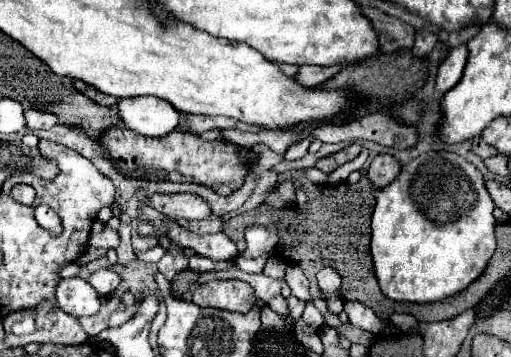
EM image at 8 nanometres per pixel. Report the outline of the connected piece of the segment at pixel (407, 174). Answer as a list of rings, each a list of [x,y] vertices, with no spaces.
[[[431,151],[427,155],[421,155],[417,159],[413,159],[411,163],[403,165],[397,181],[393,181],[387,189],[381,189],[375,193],[377,205],[373,211],[373,223],[371,223],[371,257],[373,257],[373,267],[375,267],[375,277],[379,281],[381,293],[393,301],[407,301],[407,303],[433,303],[433,301],[441,301],[447,297],[455,297],[457,293],[461,293],[463,289],[467,289],[487,267],[487,263],[491,261],[493,253],[495,253],[495,217],[493,217],[493,201],[491,195],[485,189],[485,179],[481,175],[481,171],[471,165],[469,161],[465,161],[463,157],[459,157],[457,153],[451,151]]]

